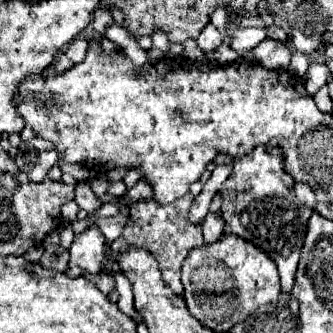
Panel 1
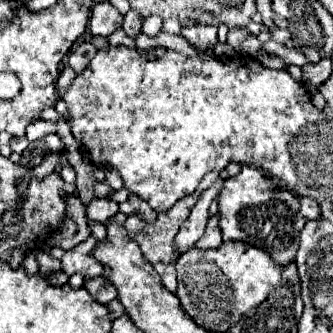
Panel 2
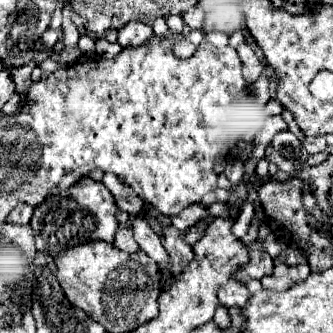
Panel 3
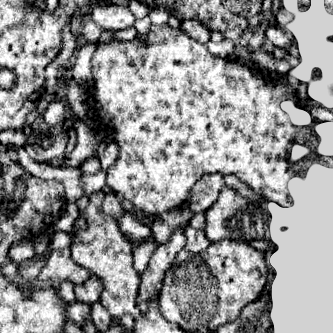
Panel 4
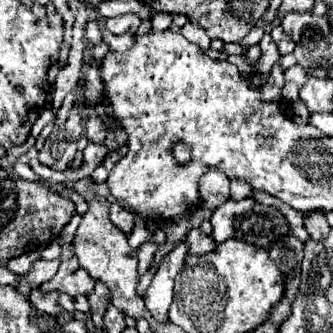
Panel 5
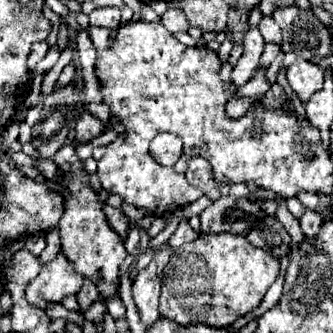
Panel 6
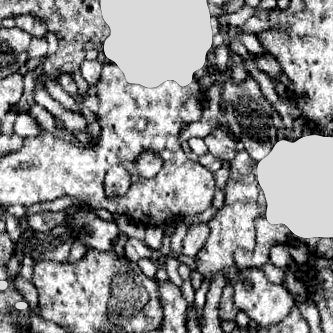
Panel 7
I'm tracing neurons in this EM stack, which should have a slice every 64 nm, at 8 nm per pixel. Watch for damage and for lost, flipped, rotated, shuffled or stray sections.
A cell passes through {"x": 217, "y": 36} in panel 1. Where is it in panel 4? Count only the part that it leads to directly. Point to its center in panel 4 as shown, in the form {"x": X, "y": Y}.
{"x": 197, "y": 29}

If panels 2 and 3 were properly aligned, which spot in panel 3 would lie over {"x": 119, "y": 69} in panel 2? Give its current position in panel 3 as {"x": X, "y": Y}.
{"x": 213, "y": 69}

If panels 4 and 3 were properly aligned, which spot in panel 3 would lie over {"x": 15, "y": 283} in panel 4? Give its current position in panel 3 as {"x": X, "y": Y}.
{"x": 307, "y": 292}

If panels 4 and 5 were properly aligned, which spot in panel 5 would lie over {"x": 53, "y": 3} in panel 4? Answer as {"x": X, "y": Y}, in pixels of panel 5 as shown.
{"x": 52, "y": 7}

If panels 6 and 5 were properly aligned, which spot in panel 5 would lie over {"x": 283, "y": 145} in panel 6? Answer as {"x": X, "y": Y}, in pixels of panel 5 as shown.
{"x": 290, "y": 159}

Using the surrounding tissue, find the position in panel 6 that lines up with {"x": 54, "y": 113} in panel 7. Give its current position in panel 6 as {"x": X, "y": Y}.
{"x": 257, "y": 98}

